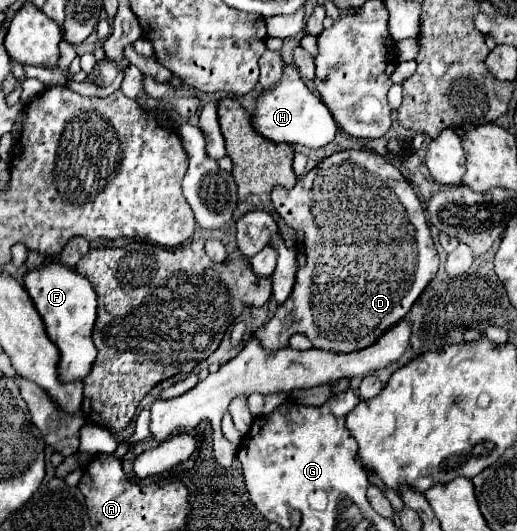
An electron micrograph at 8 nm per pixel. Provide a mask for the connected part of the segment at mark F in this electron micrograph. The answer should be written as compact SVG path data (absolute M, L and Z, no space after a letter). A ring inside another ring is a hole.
M58 262L28 272L24 282L38 314L44 320L48 338L56 344L60 352L58 380L82 382L82 378L88 376L96 360L96 346L92 342L92 326L96 320L96 292L92 284L76 270L66 268Z

